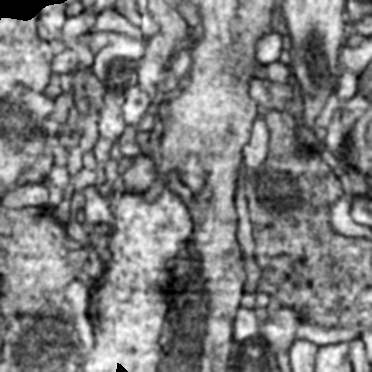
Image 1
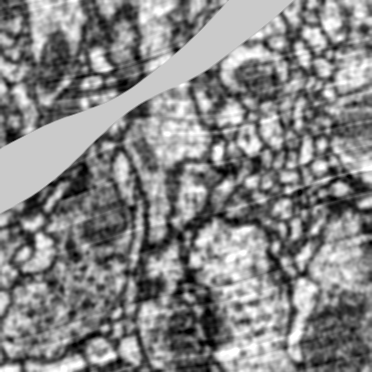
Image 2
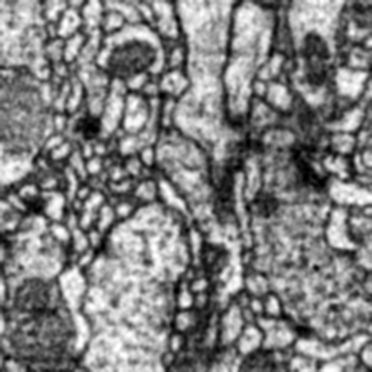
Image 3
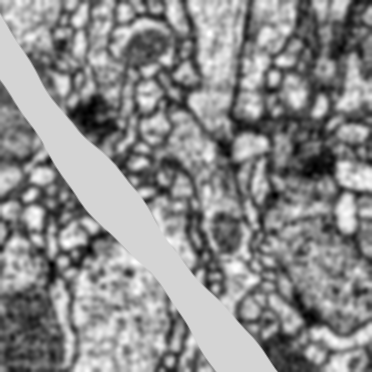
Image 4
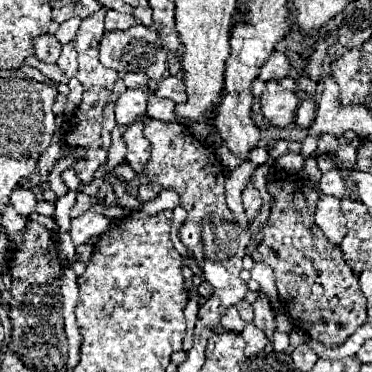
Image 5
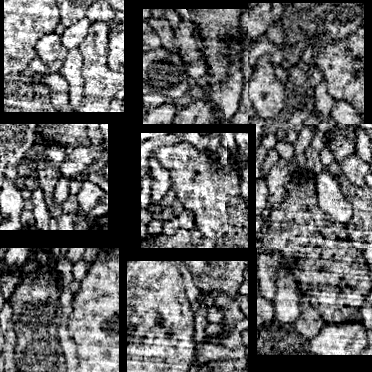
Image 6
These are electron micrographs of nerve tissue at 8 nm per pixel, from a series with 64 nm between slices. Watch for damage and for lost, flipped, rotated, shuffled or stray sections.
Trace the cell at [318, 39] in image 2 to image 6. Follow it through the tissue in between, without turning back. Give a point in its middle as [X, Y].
[74, 37]

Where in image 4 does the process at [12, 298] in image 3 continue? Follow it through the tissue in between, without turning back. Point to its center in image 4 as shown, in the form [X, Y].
[31, 343]

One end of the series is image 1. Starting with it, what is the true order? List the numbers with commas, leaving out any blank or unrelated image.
1, 2, 3, 4, 5, 6

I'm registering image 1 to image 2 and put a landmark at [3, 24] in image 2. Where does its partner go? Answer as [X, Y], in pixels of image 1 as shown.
[366, 11]

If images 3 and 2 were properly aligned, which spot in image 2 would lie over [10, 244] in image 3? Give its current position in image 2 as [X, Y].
[366, 252]

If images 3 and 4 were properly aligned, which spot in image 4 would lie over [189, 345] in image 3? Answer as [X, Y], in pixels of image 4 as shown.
[177, 355]

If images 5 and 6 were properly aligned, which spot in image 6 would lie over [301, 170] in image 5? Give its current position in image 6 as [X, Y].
[305, 155]

